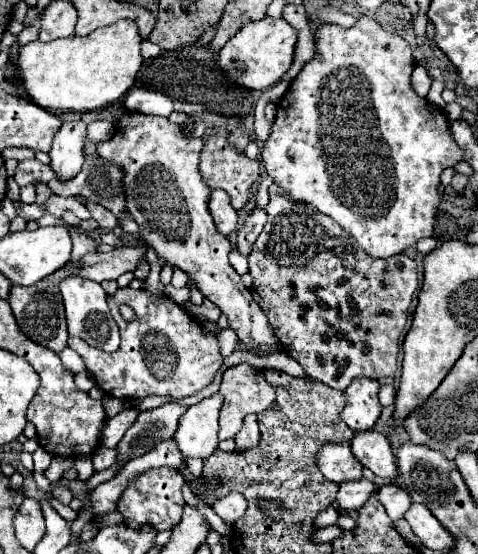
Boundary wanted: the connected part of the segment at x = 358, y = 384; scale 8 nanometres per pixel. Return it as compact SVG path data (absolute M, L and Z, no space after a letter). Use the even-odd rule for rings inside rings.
M357 378L345 390L347 404L345 410L341 412L341 418L353 432L371 430L379 420L381 416L381 404L377 398L379 388L381 384L377 380Z

